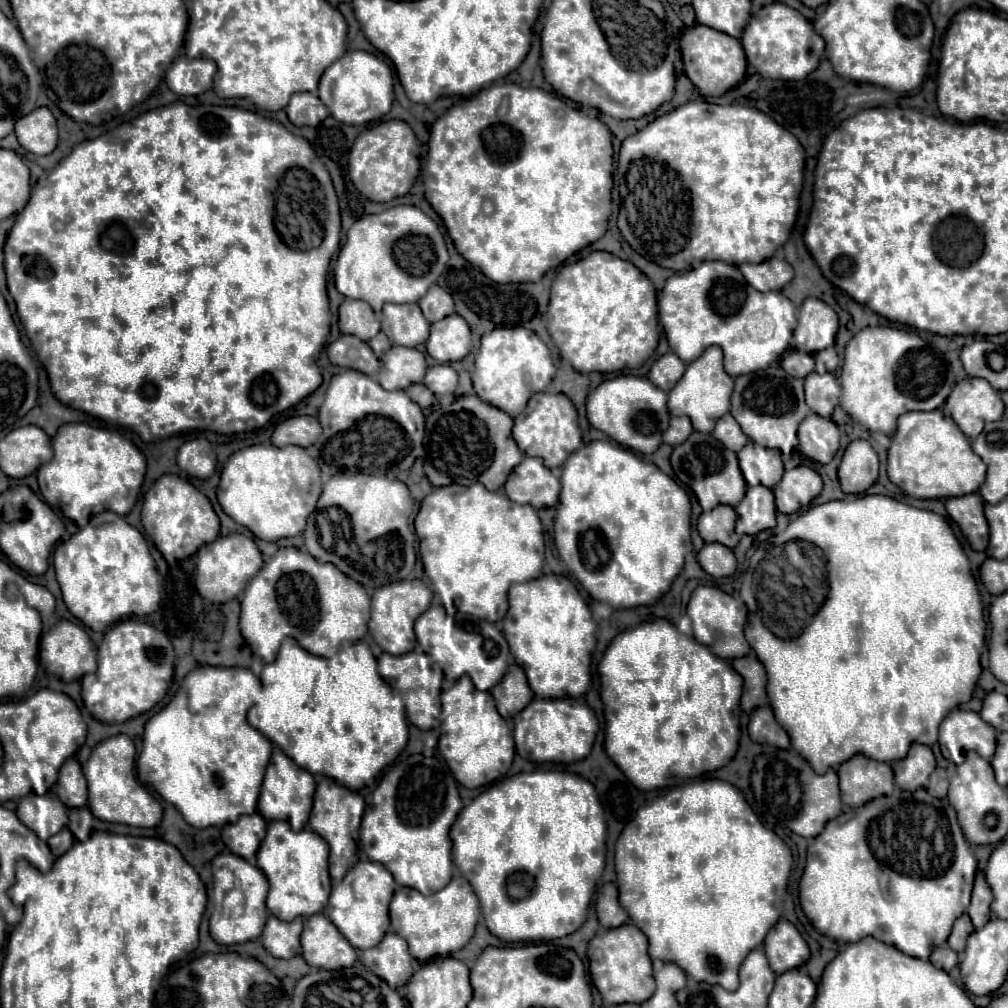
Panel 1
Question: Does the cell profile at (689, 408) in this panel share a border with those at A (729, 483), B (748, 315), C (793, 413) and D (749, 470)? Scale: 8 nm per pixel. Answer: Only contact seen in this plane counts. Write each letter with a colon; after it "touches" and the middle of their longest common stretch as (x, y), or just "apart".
A: touches (702, 431)
B: touches (722, 355)
C: touches (731, 394)
D: apart

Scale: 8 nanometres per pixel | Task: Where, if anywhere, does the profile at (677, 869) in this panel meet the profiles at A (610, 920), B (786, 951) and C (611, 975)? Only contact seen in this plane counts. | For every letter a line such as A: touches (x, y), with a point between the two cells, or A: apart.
A: touches (618, 897)
B: touches (769, 929)
C: touches (647, 941)

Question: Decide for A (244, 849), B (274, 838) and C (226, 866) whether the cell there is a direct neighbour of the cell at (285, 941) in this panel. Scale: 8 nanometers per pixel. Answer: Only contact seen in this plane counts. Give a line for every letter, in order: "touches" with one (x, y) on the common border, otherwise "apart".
A: apart
B: touches (285, 920)
C: touches (264, 926)

